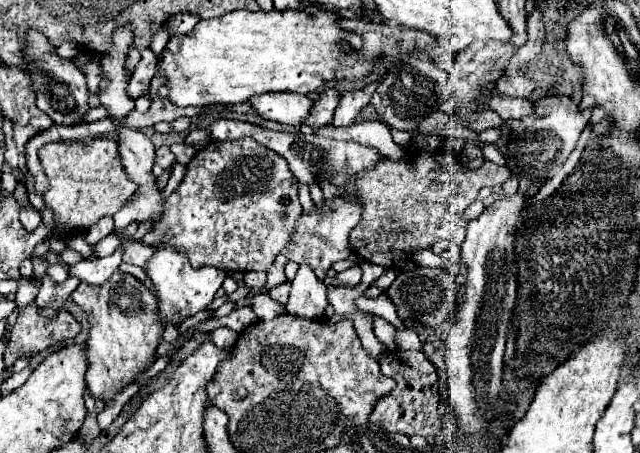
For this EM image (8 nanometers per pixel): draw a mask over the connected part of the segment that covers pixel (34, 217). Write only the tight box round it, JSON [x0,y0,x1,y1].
[21,208,41,230]

